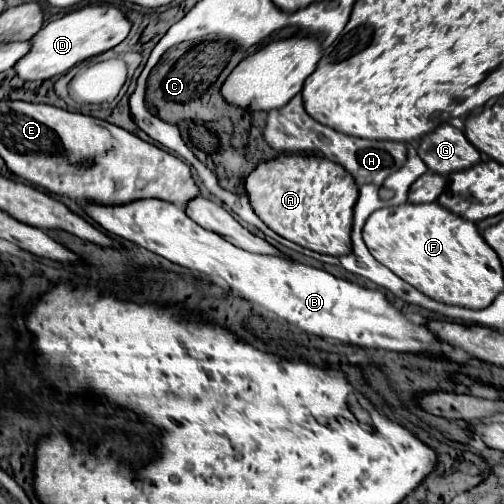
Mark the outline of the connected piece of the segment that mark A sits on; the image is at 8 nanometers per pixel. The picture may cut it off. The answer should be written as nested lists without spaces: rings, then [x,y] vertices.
[[[280,155],[260,163],[246,177],[246,191],[254,211],[280,237],[336,257],[352,251],[350,231],[358,187],[342,165],[316,155]]]

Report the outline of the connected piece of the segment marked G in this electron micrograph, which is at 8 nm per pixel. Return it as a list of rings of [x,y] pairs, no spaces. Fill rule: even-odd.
[[[442,123],[432,133],[424,135],[418,145],[418,155],[428,169],[438,175],[470,169],[480,161],[480,151],[450,123]]]

